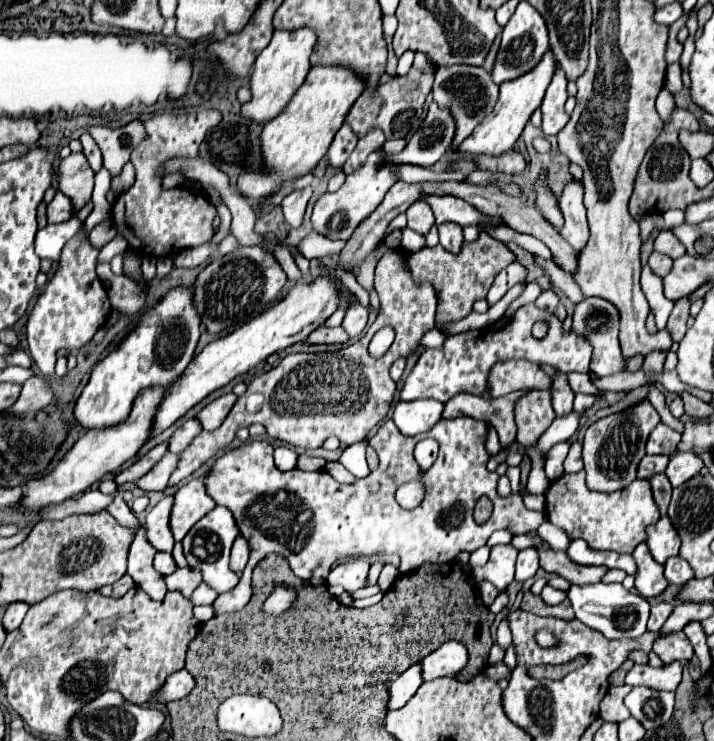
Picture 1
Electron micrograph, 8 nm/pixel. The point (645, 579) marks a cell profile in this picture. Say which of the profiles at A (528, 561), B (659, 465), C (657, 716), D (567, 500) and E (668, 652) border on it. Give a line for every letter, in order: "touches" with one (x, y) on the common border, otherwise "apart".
A: apart
B: apart
C: apart
D: touches (637, 546)
E: apart

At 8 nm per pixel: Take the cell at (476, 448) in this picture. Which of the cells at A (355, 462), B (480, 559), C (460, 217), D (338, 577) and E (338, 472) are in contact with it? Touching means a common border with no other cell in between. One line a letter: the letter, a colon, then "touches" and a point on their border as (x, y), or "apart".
A: touches (365, 477)
B: touches (477, 548)
C: apart
D: touches (344, 559)
E: touches (336, 480)

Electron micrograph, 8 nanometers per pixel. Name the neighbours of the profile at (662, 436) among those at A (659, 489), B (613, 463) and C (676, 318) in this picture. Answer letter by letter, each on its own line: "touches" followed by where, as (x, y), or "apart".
A: apart
B: touches (648, 437)
C: apart

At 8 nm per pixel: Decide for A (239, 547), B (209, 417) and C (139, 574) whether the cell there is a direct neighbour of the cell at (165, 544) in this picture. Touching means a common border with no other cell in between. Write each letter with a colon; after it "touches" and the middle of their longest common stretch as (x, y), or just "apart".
A: apart
B: apart
C: touches (147, 540)

